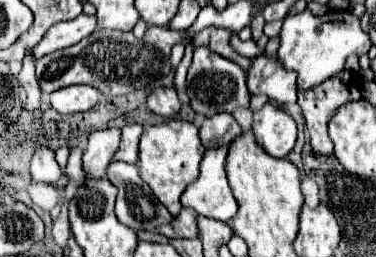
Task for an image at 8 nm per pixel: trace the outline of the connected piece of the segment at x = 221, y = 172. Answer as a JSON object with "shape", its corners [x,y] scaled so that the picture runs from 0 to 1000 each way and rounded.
{"shape":[[[606,572],[553,580],[537,634],[532,681],[484,751],[484,798],[516,813],[527,837],[606,860],[628,837],[628,774],[601,696],[601,595]]]}

